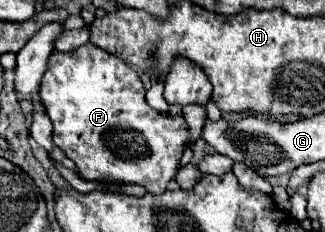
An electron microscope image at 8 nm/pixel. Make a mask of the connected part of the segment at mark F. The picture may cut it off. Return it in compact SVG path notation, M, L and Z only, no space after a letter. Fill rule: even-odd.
M85 44L75 52L53 52L41 84L41 102L53 122L53 142L77 164L79 176L85 180L139 184L149 194L165 192L169 180L181 168L181 156L189 142L189 126L183 114L171 116L153 110L145 100L145 86L139 74L99 46Z

